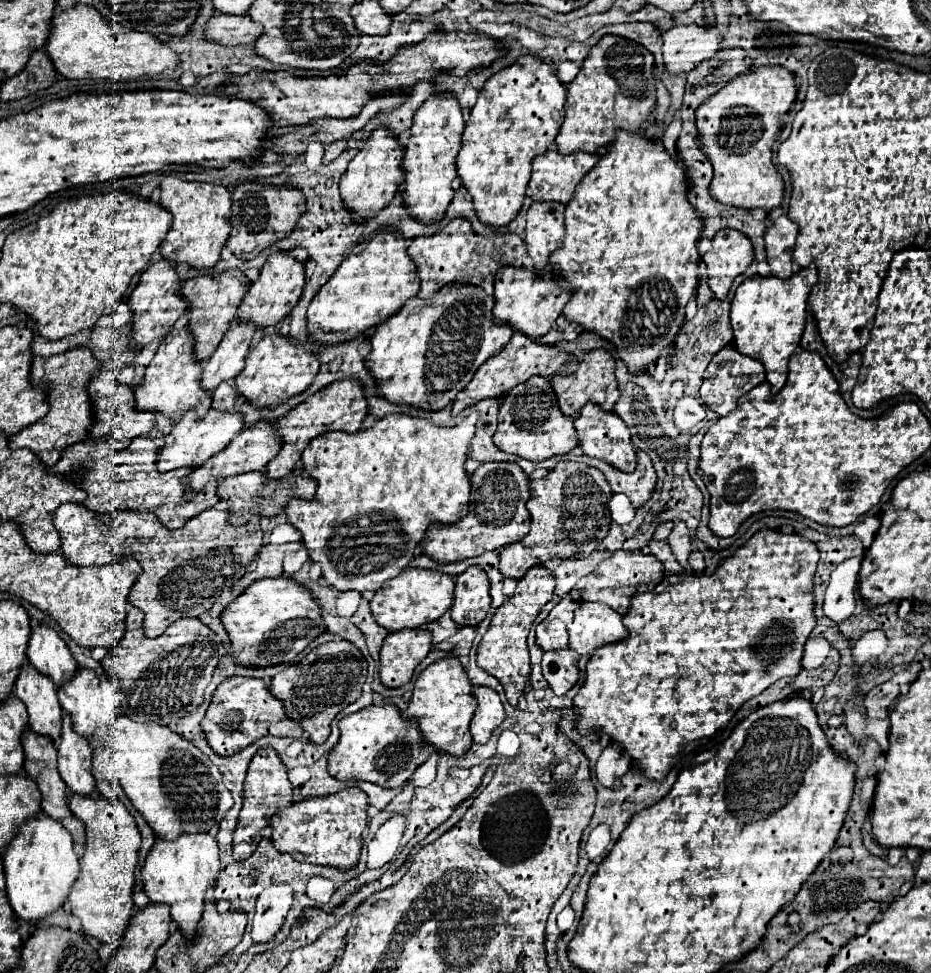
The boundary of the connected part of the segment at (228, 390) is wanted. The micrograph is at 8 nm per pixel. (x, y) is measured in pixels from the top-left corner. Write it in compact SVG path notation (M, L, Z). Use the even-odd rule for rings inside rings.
M222 382L222 386L218 386L212 394L212 408L222 410L222 412L232 412L238 398L240 396L236 392L236 386L230 382Z

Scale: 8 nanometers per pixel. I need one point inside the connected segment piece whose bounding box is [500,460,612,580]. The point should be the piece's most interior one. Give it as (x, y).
(569, 508)

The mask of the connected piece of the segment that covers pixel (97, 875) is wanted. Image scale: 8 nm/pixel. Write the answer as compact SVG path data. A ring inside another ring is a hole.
M72 796L70 798L72 814L86 826L86 852L80 858L80 878L72 888L68 898L72 914L80 918L82 930L96 938L98 942L118 944L126 926L130 924L134 902L134 872L140 852L140 832L134 818L120 802L110 802L104 796Z

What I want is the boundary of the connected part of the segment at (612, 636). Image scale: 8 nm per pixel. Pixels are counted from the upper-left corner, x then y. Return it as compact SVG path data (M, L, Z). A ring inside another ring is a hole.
M584 602L576 608L574 622L568 624L570 648L578 654L592 654L596 648L620 642L628 636L622 616L606 604Z

